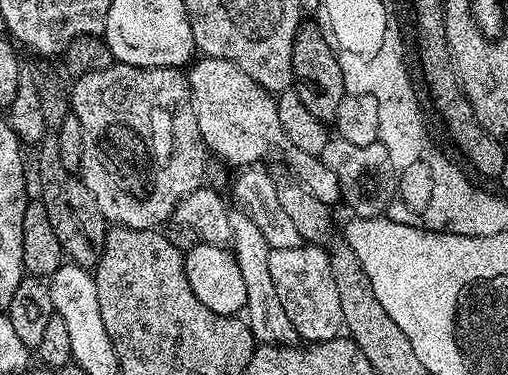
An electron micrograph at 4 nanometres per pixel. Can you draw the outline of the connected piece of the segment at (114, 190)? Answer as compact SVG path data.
M115 62L109 68L101 68L101 72L80 74L74 79L75 87L69 90L70 113L81 120L83 133L83 159L79 165L85 188L93 192L93 200L97 200L97 208L107 217L108 223L116 226L128 226L138 230L153 230L162 227L175 213L175 205L185 196L189 196L200 186L204 185L203 173L207 170L209 151L204 146L201 132L198 131L197 116L194 115L194 106L191 103L188 75L182 69L174 66L130 66L124 62Z

